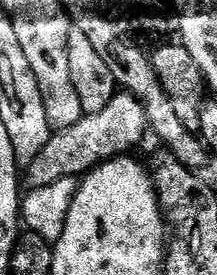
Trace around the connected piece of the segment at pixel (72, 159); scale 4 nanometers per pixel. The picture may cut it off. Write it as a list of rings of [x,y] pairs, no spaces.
[[[117,92],[106,108],[85,114],[78,120],[78,124],[53,133],[40,157],[27,167],[27,189],[45,190],[50,184],[58,184],[58,180],[79,179],[88,171],[95,170],[100,163],[127,155],[143,140],[144,130],[146,134],[143,102],[139,102],[133,94]]]

